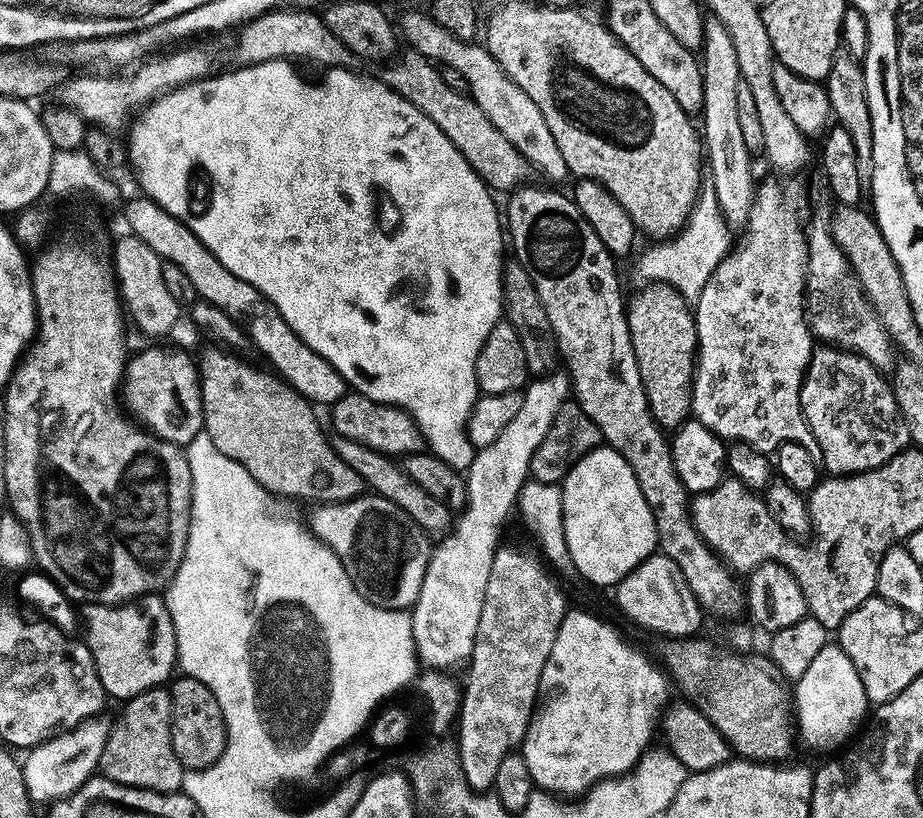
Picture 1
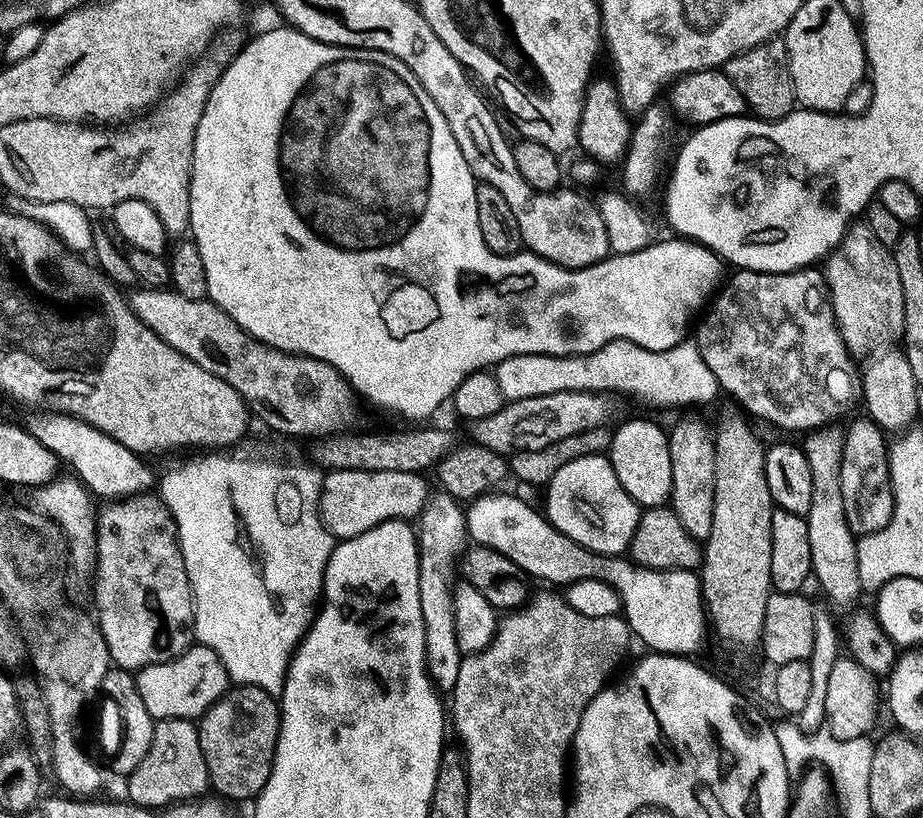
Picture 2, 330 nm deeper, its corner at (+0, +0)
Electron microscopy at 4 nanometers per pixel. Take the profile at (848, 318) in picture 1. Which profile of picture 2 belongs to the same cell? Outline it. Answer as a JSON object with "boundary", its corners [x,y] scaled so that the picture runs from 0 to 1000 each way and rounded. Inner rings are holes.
{"boundary":[[[939,273],[915,282],[909,298],[892,319],[891,331],[907,403],[924,436],[939,436],[950,429],[949,416],[976,410],[978,399],[977,346],[967,309],[945,289]]]}

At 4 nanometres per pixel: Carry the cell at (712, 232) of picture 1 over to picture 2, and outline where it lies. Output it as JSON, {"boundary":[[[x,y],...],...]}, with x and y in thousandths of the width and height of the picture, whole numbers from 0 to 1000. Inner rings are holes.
{"boundary":[[[662,416],[648,430],[634,435],[566,433],[536,446],[535,458],[537,476],[547,490],[601,479],[658,479],[672,487],[686,484],[698,494],[722,499],[730,494],[767,494],[782,479],[750,418],[731,421],[726,428],[700,428],[681,416]]]}

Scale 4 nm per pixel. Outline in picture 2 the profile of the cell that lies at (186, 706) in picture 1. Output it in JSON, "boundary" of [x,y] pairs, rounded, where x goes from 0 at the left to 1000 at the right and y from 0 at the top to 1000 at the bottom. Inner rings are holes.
{"boundary":[[[277,836],[248,840],[243,851],[216,877],[215,889],[229,967],[247,980],[276,979],[293,951],[303,901],[303,862],[300,852]]]}

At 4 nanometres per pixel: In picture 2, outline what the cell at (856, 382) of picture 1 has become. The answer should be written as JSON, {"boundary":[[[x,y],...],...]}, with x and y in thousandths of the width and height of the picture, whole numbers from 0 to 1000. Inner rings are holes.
{"boundary":[[[939,511],[925,515],[915,528],[912,528],[912,534],[914,544],[910,570],[910,603],[918,642],[926,655],[949,652],[963,641],[969,623],[966,592],[962,587],[963,539],[960,537],[958,524]]]}

